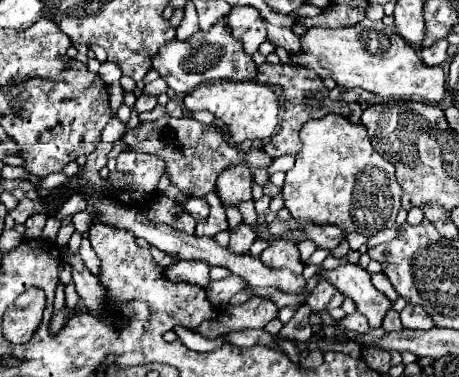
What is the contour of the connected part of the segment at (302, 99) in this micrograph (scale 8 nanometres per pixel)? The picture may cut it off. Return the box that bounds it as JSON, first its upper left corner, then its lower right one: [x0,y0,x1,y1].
[256,63,362,157]

